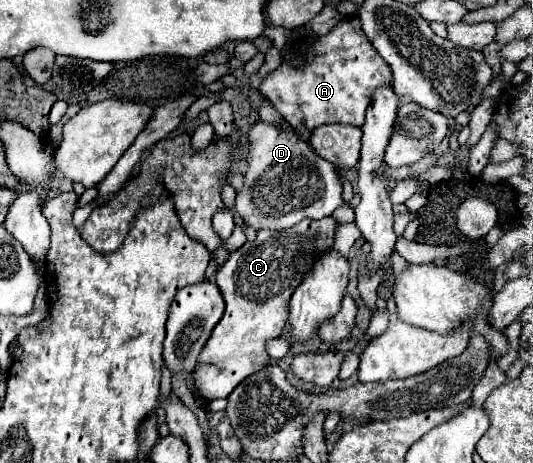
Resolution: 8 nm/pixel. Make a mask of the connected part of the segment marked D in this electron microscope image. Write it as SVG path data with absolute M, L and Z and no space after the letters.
M256 122L250 132L248 172L244 174L244 190L236 194L236 212L248 226L260 228L292 228L304 218L330 216L342 200L342 184L336 168L316 156L308 142L300 140L294 130L278 130L272 124Z

